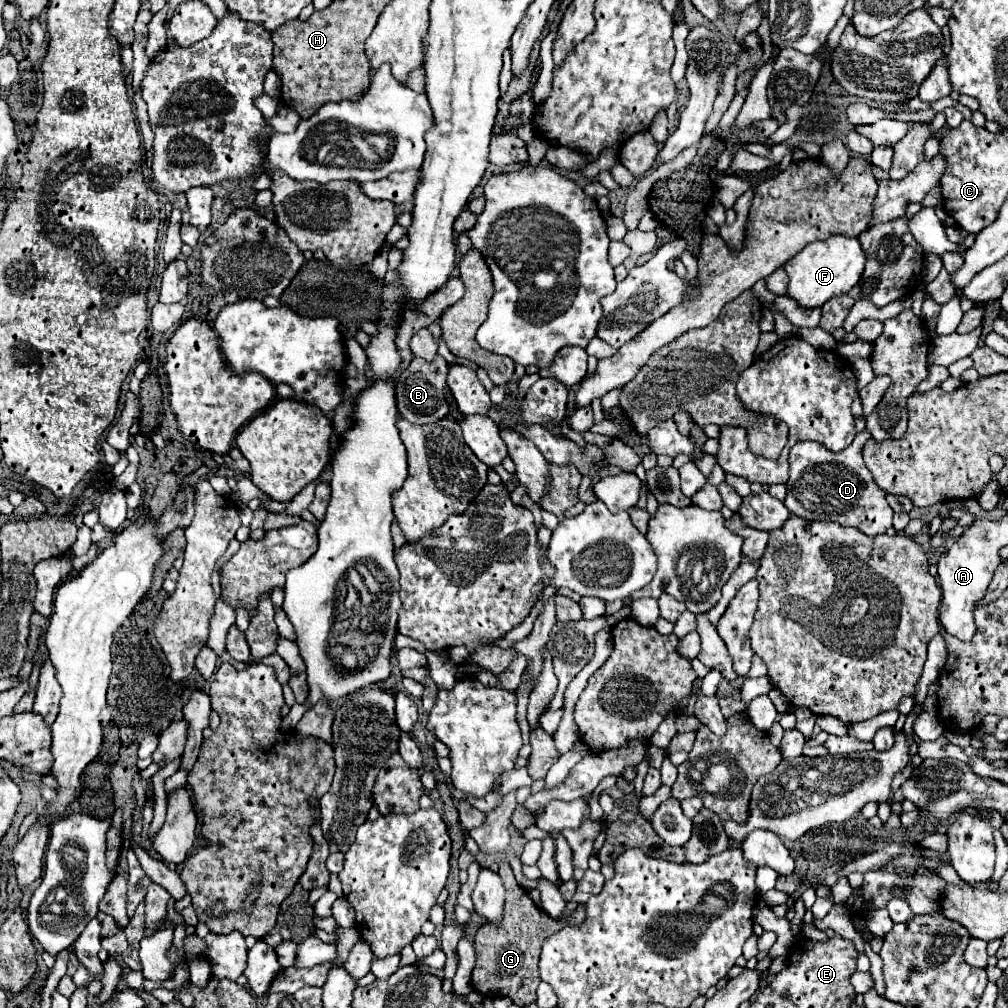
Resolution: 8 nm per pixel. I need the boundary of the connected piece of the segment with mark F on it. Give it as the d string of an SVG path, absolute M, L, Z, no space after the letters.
M832 235L826 241L808 243L800 253L796 253L786 265L788 281L788 297L792 297L800 307L822 307L830 297L838 297L840 293L848 293L860 279L864 271L866 257L862 253L862 245L858 237L840 237Z

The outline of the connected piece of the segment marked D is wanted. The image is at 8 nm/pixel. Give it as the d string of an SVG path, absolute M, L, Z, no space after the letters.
M868 431L858 433L840 453L832 453L814 441L796 443L790 451L790 479L784 499L788 511L810 521L836 521L856 527L866 535L886 533L892 527L892 507L886 501L886 493L872 481L872 473L862 459L862 449L870 437Z

